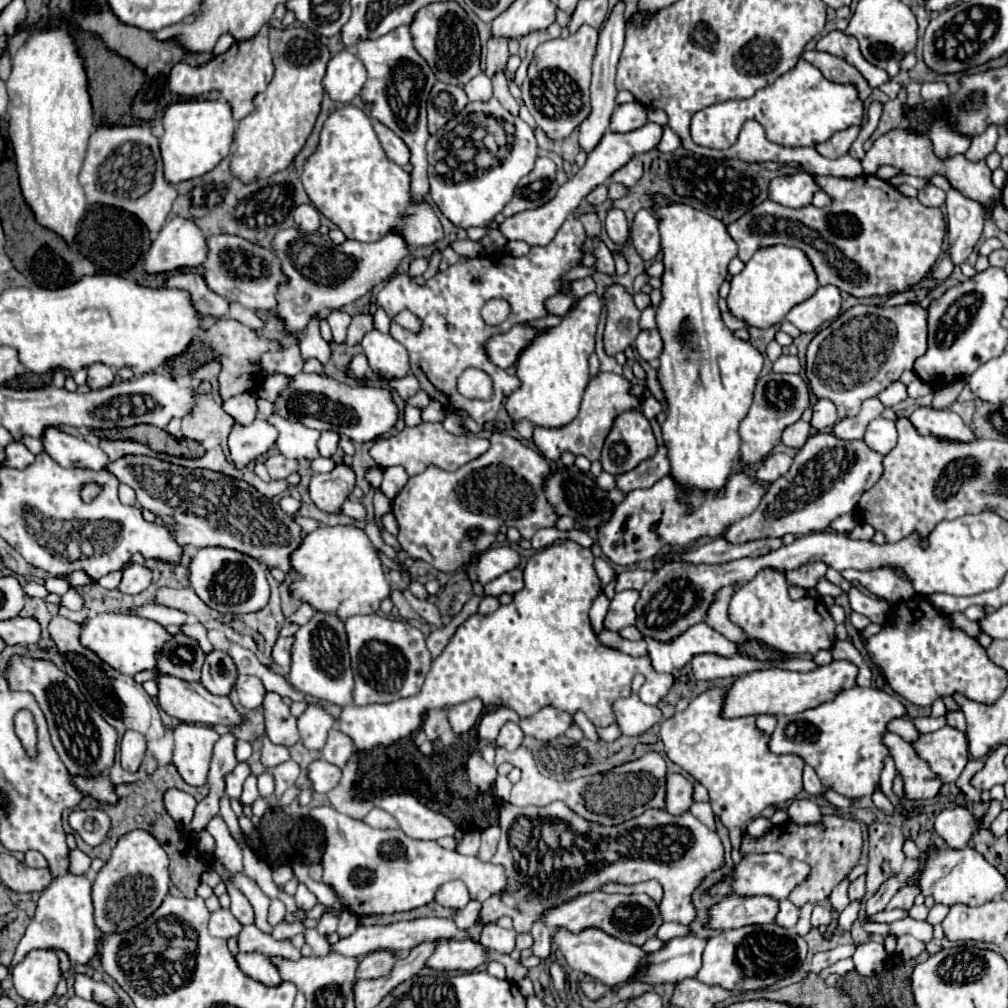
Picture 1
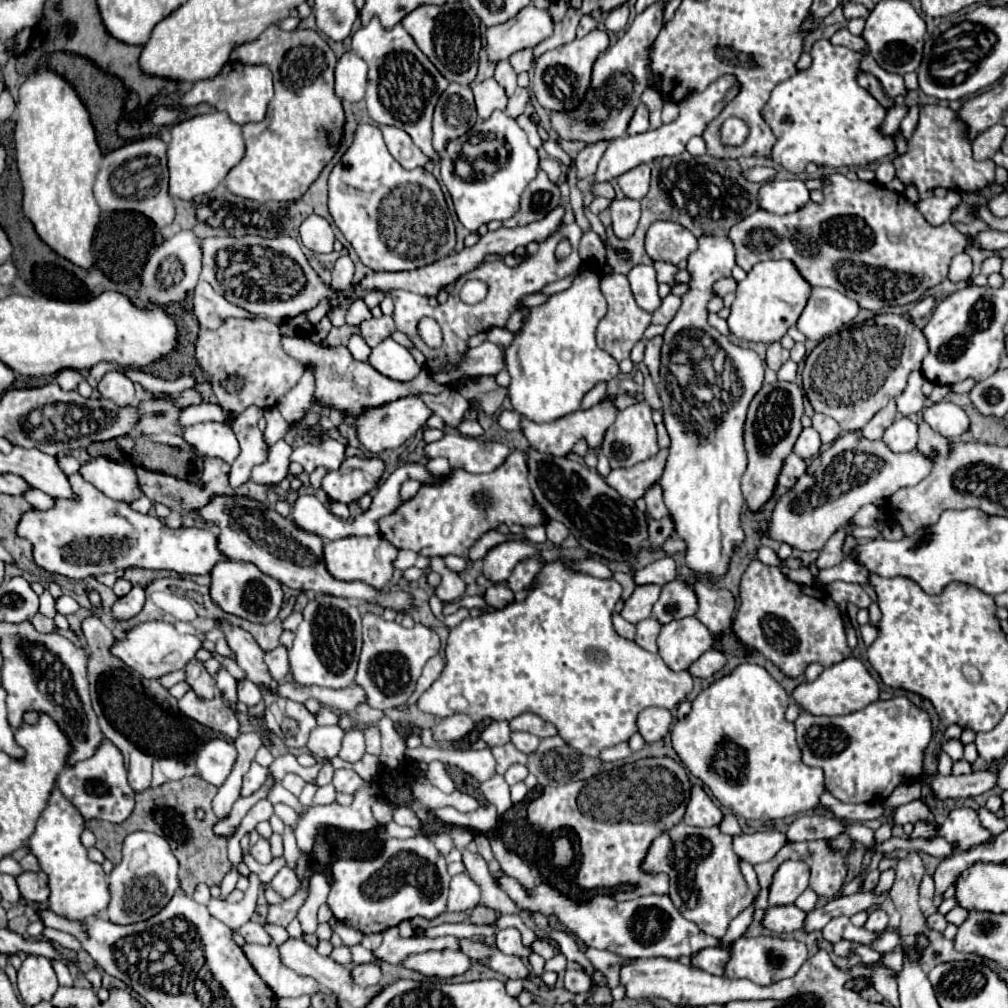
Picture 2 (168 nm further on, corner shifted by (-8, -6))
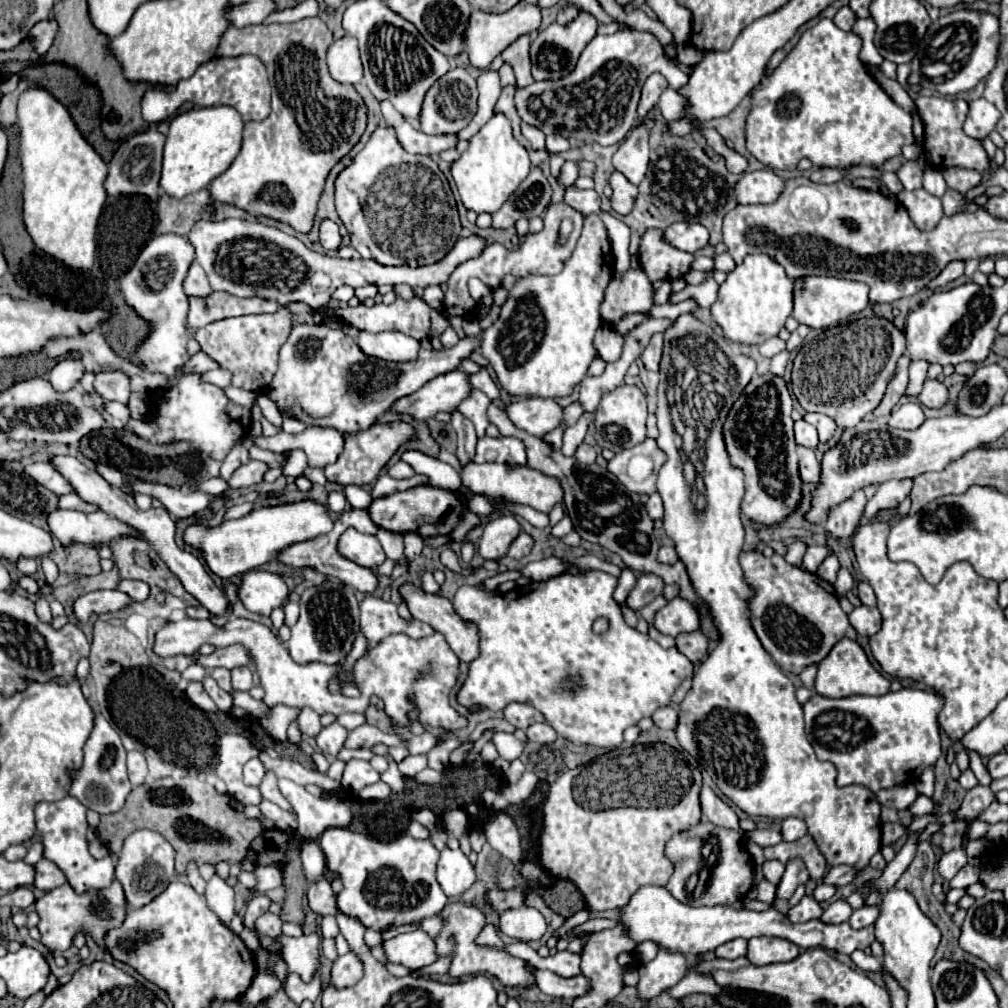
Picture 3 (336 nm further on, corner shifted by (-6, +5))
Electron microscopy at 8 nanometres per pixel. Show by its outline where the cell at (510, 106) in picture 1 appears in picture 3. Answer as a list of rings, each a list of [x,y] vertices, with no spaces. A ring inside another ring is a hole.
[[[523,124],[521,132],[529,140],[531,150],[545,150],[545,134],[539,128],[529,128],[529,124]]]

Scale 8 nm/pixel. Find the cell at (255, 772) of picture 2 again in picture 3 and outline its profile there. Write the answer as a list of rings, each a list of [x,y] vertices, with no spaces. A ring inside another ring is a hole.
[[[253,758],[245,764],[245,784],[249,786],[259,786],[261,780],[265,778],[265,768],[259,758]]]

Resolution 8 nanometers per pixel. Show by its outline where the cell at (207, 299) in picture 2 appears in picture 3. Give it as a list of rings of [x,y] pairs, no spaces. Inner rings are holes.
[[[197,262],[191,264],[191,268],[183,280],[183,290],[187,296],[207,296],[211,292],[207,276]]]

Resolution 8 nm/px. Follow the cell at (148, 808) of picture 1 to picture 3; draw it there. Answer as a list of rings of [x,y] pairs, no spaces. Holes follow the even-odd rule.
[[[191,770],[185,778],[179,780],[161,778],[149,784],[135,786],[119,812],[101,816],[97,834],[111,852],[119,854],[123,848],[123,840],[131,832],[141,828],[155,830],[165,836],[165,840],[169,840],[169,844],[175,848],[177,874],[185,874],[189,860],[195,860],[197,864],[217,864],[223,860],[229,864],[239,864],[249,850],[249,842],[263,832],[261,818],[247,818],[243,814],[241,802],[237,802],[229,794],[219,794],[213,784],[205,780],[205,774],[197,770]]]

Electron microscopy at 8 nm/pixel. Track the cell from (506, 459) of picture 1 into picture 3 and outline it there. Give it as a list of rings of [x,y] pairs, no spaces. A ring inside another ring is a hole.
[[[417,486],[407,492],[395,492],[383,498],[377,498],[369,506],[371,520],[385,530],[391,532],[417,532],[421,536],[437,536],[437,534],[451,534],[463,514],[465,502],[455,492],[445,492],[433,486]]]

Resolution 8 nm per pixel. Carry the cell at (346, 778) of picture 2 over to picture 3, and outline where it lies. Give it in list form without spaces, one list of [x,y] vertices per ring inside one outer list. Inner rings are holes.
[[[349,760],[347,768],[343,772],[341,784],[343,784],[343,788],[359,792],[363,786],[379,782],[379,778],[381,778],[381,774],[369,762],[365,762],[365,760]]]

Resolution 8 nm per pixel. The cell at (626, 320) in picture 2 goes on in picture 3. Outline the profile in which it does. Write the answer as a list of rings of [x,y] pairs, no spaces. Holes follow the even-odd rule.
[[[631,268],[625,274],[615,274],[601,304],[601,316],[609,324],[617,324],[623,314],[645,312],[653,306],[653,288],[645,272]]]

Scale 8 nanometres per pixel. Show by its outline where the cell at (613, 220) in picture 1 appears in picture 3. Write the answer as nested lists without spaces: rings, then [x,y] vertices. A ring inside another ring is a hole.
[[[613,172],[609,184],[613,188],[613,196],[611,196],[613,210],[619,214],[629,214],[637,198],[637,186],[631,184],[621,172]]]

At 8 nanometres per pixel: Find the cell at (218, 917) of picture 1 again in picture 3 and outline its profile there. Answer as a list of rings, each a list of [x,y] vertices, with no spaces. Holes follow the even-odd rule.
[[[265,912],[265,916],[261,916],[261,918],[257,920],[257,930],[259,930],[261,934],[265,934],[265,936],[277,938],[277,936],[281,936],[281,924],[283,924],[283,920],[281,920],[277,914]]]

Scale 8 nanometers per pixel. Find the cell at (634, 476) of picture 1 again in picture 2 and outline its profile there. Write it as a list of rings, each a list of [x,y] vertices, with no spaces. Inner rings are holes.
[[[653,483],[647,487],[645,495],[643,495],[645,503],[647,503],[647,513],[653,517],[653,519],[661,519],[663,515],[667,515],[667,507],[665,507],[665,501],[663,501],[663,487],[659,483]]]

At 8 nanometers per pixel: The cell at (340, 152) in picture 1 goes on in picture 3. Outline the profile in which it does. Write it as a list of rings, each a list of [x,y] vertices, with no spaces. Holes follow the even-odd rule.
[[[377,128],[367,146],[357,154],[353,164],[345,168],[335,182],[335,206],[351,236],[351,246],[367,260],[375,260],[383,266],[425,266],[435,264],[449,254],[455,246],[461,222],[449,182],[439,166],[421,154],[409,154],[399,144],[393,128]]]

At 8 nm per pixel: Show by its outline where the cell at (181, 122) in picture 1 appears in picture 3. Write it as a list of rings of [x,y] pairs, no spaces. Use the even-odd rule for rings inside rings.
[[[211,106],[195,108],[185,114],[179,114],[171,120],[171,128],[163,152],[163,170],[161,170],[161,188],[171,198],[183,198],[193,192],[209,190],[211,180],[221,176],[241,148],[243,120],[241,114],[231,106]]]

